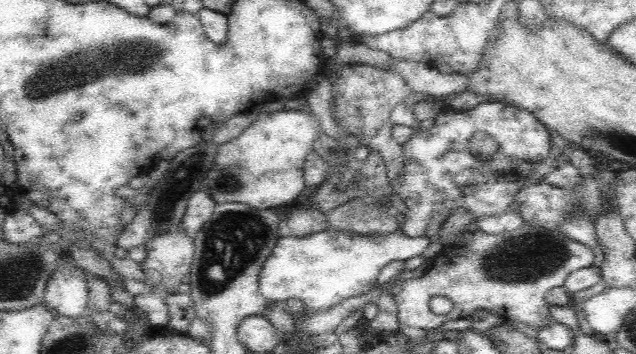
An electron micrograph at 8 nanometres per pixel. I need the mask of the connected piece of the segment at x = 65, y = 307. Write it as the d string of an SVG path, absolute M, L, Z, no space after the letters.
M68 270L52 272L44 292L48 310L56 310L60 316L66 318L80 318L88 310L88 300L90 290L84 278L74 276Z

